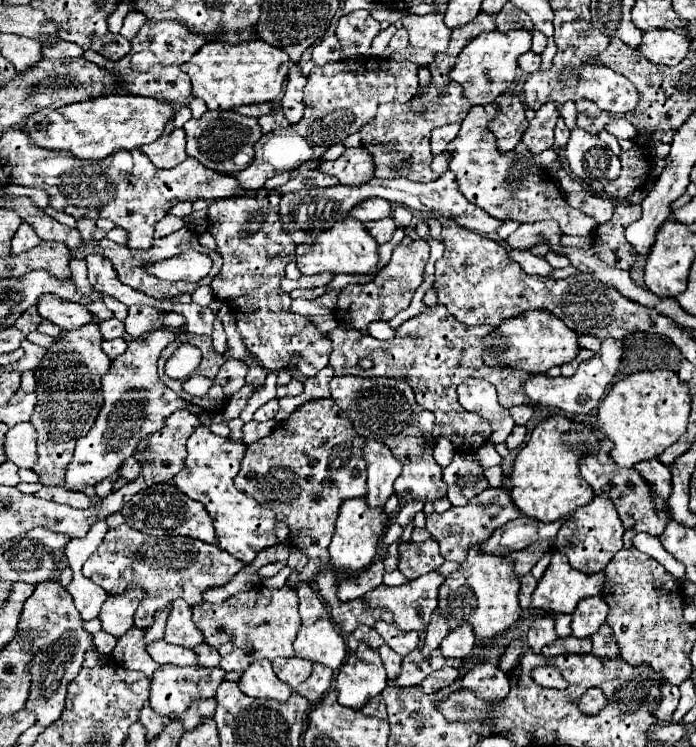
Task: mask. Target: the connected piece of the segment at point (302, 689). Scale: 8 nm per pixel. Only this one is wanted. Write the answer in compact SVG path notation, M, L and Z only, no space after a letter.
M314 662L314 672L296 688L296 692L302 694L302 696L306 696L314 704L314 702L318 702L318 700L324 698L326 690L330 688L332 676L334 676L334 672L330 668Z

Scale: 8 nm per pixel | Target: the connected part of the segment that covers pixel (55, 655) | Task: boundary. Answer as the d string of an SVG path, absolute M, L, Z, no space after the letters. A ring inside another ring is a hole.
M60 582L52 584L38 584L30 600L26 600L18 630L24 634L34 636L34 662L32 662L32 688L26 708L36 714L36 722L48 726L56 722L64 710L66 700L66 686L74 680L82 668L84 652L94 648L92 634L82 628L82 618L74 608L74 600L70 592Z

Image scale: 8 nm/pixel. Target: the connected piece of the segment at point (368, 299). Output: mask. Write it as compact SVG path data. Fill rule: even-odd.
M404 236L392 252L390 262L376 274L376 278L370 284L348 284L338 298L336 318L342 324L350 324L352 328L366 332L368 324L374 320L392 320L398 310L408 308L414 290L422 284L422 272L428 262L430 246L426 240L414 240L410 236Z

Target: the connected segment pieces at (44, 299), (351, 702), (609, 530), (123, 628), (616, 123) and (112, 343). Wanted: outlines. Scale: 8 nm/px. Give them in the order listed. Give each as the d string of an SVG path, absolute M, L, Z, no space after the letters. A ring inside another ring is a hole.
M54 294L40 296L36 306L38 306L38 312L44 320L50 320L50 322L58 324L62 330L80 328L88 322L94 322L94 316L82 304L62 300Z
M360 642L336 676L338 702L358 710L368 702L368 698L378 696L386 688L386 678L378 652Z
M598 494L586 508L578 508L574 516L570 514L566 518L566 524L562 524L556 536L556 550L564 552L576 570L594 574L604 570L610 558L622 548L622 536L624 536L624 526L618 518L614 504L610 502L608 496Z
M138 584L126 588L124 596L108 596L98 616L102 622L102 630L116 638L128 632L134 626L134 612L140 600L142 600L142 588L138 588Z
M614 118L606 124L606 130L610 134L614 134L616 138L626 138L626 140L632 140L634 136L638 136L638 130L624 118Z
M114 338L114 340L104 340L102 342L102 350L110 356L110 358L116 358L120 354L126 352L126 340L124 338Z

